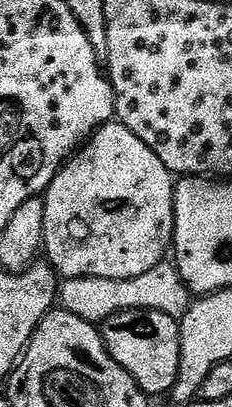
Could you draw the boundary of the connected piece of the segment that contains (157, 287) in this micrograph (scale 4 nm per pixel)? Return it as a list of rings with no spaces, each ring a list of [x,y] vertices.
[[[166,260],[151,272],[127,280],[107,280],[106,278],[66,278],[59,286],[60,309],[71,312],[83,320],[94,324],[106,322],[124,310],[154,310],[180,320],[188,312],[191,295],[183,276],[179,276],[176,265]]]

